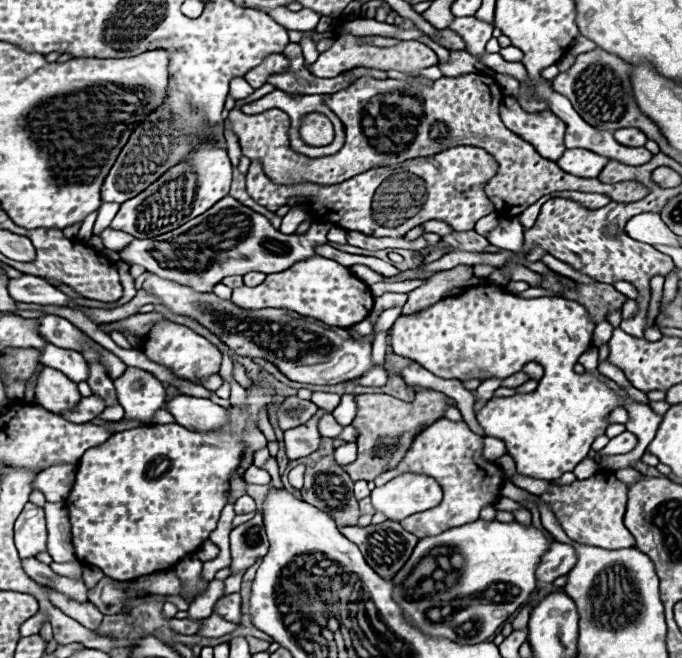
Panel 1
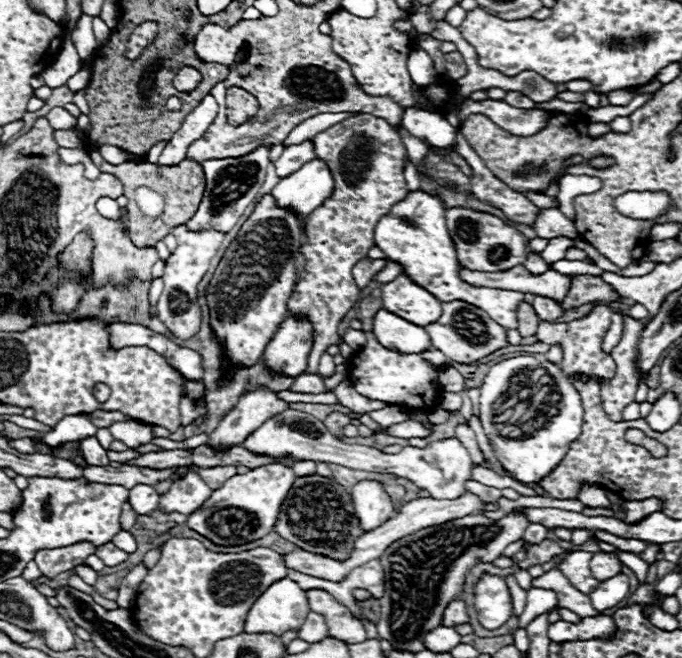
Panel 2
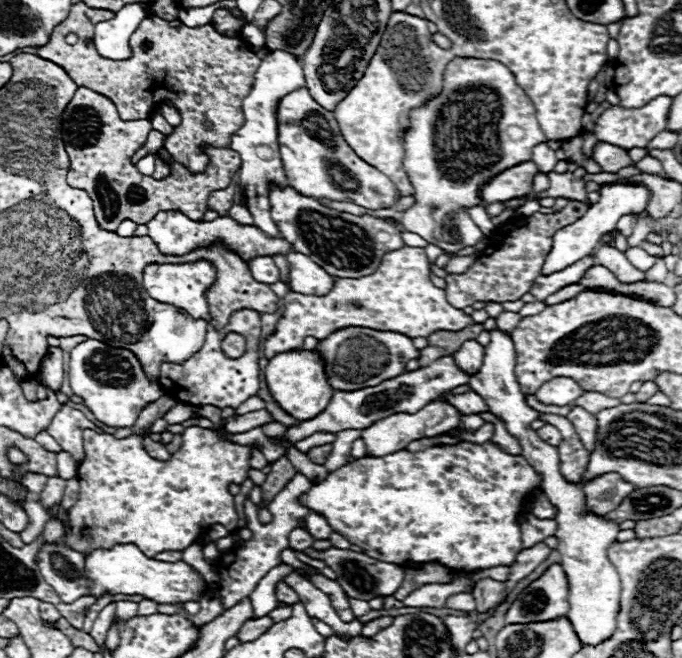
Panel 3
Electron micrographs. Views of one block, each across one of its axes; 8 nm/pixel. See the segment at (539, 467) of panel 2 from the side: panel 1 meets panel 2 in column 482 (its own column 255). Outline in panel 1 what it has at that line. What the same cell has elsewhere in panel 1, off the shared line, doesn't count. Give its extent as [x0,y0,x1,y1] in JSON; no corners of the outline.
[66,384,274,580]

